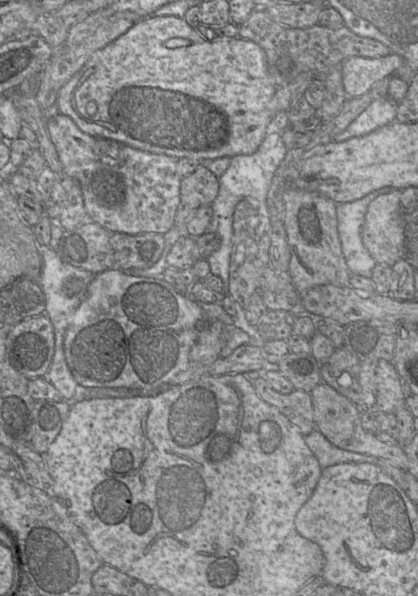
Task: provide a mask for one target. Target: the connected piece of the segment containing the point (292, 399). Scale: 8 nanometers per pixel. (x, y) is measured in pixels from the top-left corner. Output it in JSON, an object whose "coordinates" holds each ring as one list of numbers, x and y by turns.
{"coordinates":[[265,378,255,380,253,385,260,398,278,408,304,436,317,429,310,393,295,389,283,394,273,389]]}

